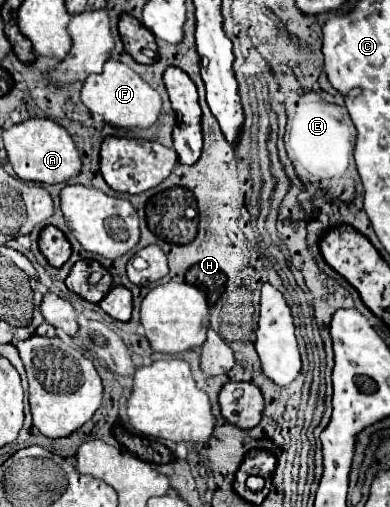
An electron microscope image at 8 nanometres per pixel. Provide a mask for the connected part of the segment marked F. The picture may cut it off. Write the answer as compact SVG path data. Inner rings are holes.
M109 59L105 63L103 73L89 75L85 79L81 89L81 101L93 115L101 115L105 123L113 127L127 127L127 129L151 127L157 121L163 103L161 95L149 83L145 83L133 69L129 69L127 65L115 59Z

